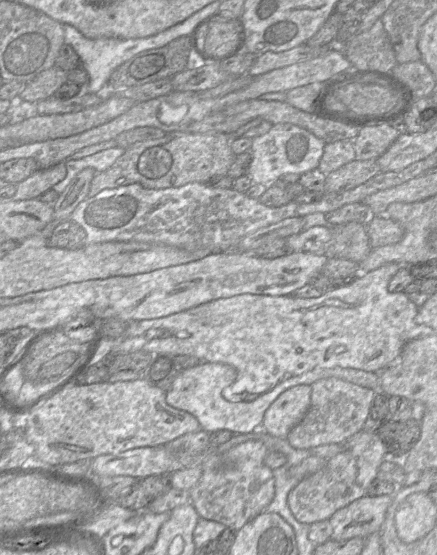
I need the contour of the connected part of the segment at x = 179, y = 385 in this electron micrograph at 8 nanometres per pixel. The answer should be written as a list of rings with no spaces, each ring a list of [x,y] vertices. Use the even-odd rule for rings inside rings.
[[[200,362],[194,367],[182,371],[175,378],[170,389],[166,392],[166,402],[174,408],[184,410],[195,416],[201,425],[201,429],[208,433],[229,430],[234,434],[246,434],[261,428],[266,410],[281,393],[291,387],[302,384],[311,386],[320,379],[335,377],[373,390],[379,388],[379,373],[354,368],[315,368],[278,383],[273,389],[259,395],[251,402],[234,403],[227,401],[222,396],[222,391],[231,385],[236,377],[237,370],[229,364]]]

